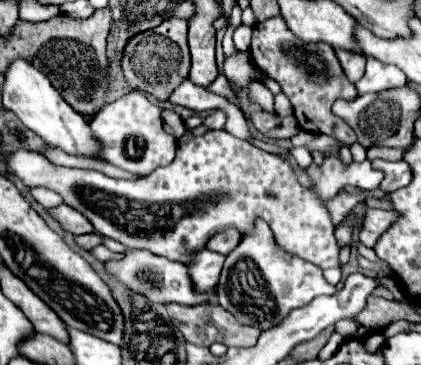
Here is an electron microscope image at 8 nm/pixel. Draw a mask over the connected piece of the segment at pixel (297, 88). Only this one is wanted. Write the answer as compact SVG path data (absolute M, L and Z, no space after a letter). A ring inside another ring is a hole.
M274 16L254 24L250 58L256 64L256 68L260 68L266 76L270 76L280 84L282 92L292 102L294 116L304 132L328 134L332 138L342 140L344 144L356 142L354 130L342 118L334 116L330 110L332 102L336 102L338 98L342 100L358 98L358 90L352 82L348 82L332 46L324 42L310 42L310 44L300 42L300 38L296 38L288 30L286 22L280 16Z

